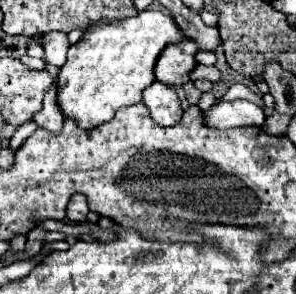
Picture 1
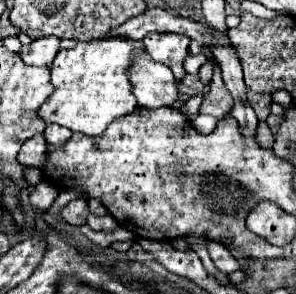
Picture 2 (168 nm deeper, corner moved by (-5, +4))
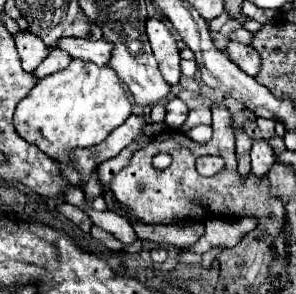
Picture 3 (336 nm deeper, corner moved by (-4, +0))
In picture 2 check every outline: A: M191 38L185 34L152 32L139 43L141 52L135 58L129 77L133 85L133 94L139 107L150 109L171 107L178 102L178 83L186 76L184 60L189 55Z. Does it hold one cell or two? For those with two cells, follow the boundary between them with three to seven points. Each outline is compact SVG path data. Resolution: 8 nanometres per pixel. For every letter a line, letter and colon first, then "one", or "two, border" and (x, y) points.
A: two, border (142, 42), (143, 49), (153, 59), (163, 63), (171, 71), (176, 81)

